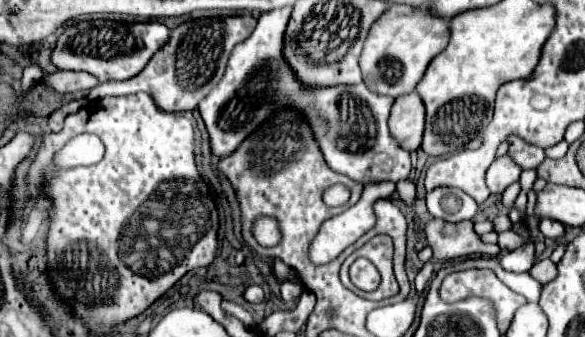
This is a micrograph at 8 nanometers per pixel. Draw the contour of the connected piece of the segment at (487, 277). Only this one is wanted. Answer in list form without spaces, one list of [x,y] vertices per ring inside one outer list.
[[[491,270],[453,272],[443,280],[439,294],[445,302],[457,302],[475,294],[493,300],[495,308],[509,308],[509,288]]]

